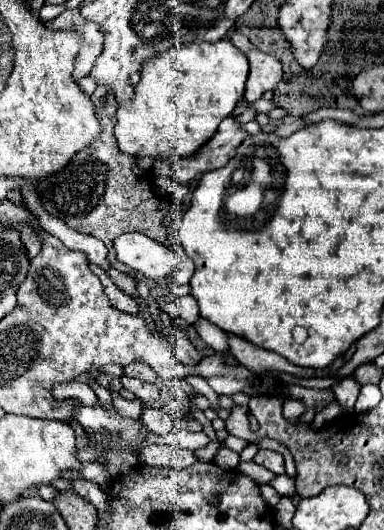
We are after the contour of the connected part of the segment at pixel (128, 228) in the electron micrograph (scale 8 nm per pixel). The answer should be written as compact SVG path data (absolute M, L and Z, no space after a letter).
M98 86L96 92L90 96L94 102L96 116L100 120L102 132L100 136L84 150L74 154L68 166L64 166L58 174L46 176L44 180L38 180L38 196L44 208L56 216L62 218L70 228L100 238L108 248L108 260L112 268L118 272L132 276L128 266L124 266L120 260L116 260L114 252L114 238L126 232L142 232L148 238L154 238L156 242L166 242L166 208L158 202L156 194L152 192L152 174L148 170L142 170L136 162L136 156L124 154L118 148L118 142L114 138L114 126L116 126L116 110L118 102L110 88Z

